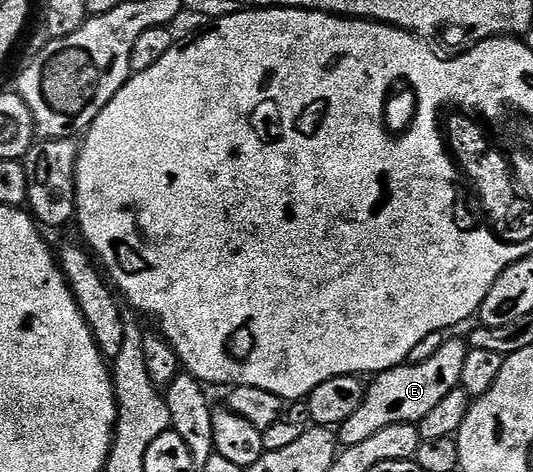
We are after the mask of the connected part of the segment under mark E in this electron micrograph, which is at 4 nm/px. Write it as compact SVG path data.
M463 339L448 340L429 360L424 360L421 364L405 362L396 368L387 368L384 372L379 373L373 379L376 381L367 385L362 398L362 406L358 406L358 410L354 410L354 414L350 414L350 418L346 418L346 422L339 425L339 443L345 448L358 446L358 442L366 442L366 438L374 438L374 434L378 434L378 430L386 430L386 426L398 426L399 424L419 425L420 420L426 418L426 414L430 414L430 410L434 410L434 406L438 406L438 402L442 402L442 398L446 398L446 394L450 394L450 390L460 387L462 365L466 363L466 354L469 350L467 343Z

